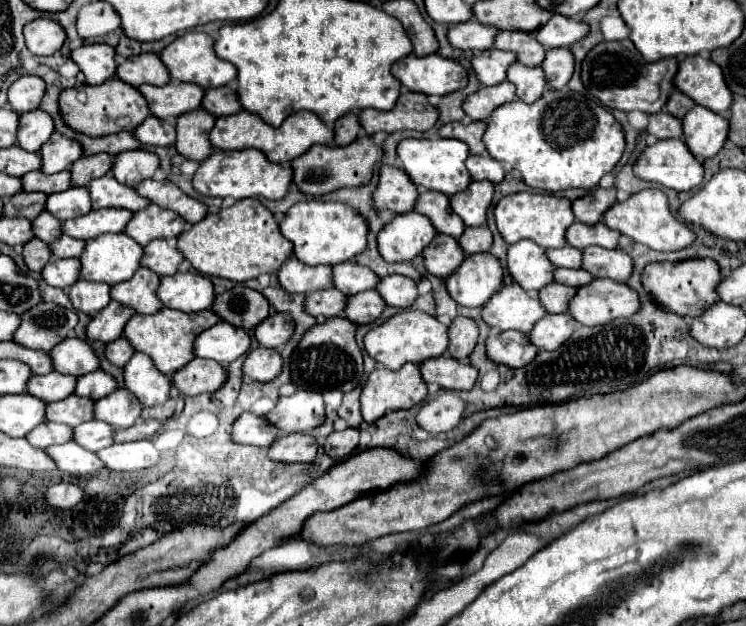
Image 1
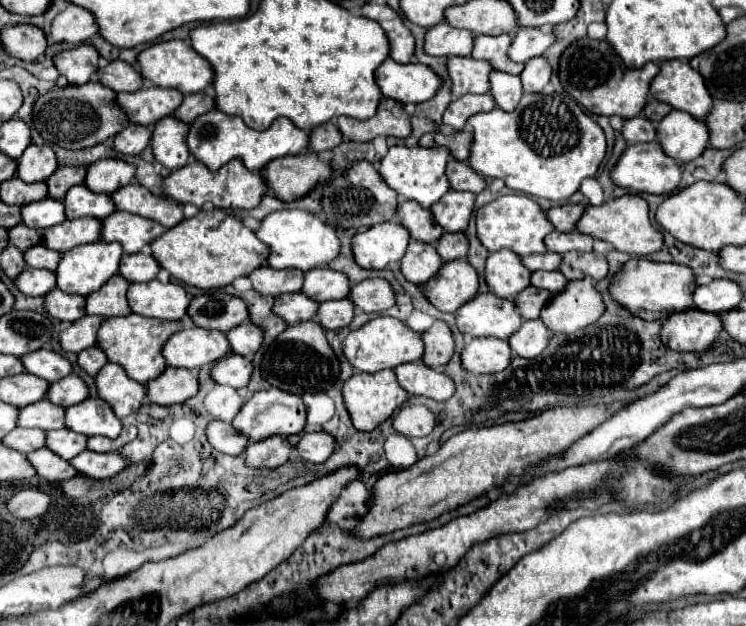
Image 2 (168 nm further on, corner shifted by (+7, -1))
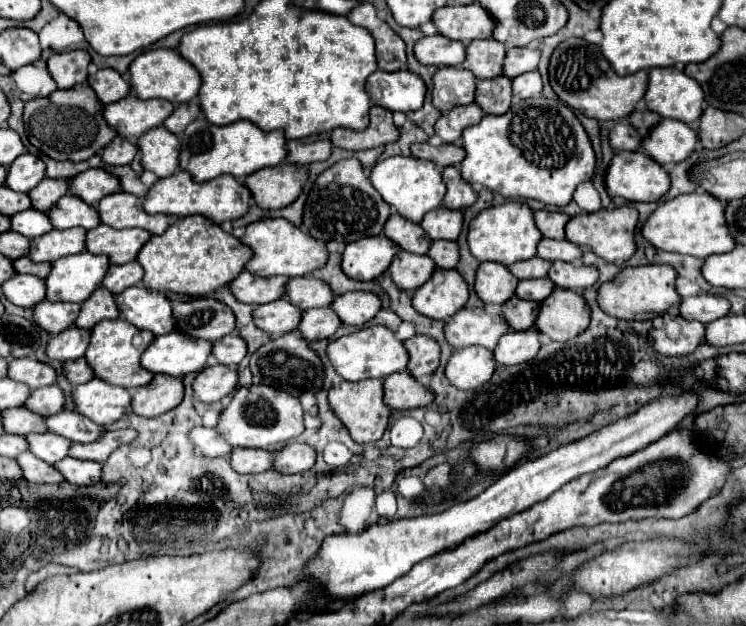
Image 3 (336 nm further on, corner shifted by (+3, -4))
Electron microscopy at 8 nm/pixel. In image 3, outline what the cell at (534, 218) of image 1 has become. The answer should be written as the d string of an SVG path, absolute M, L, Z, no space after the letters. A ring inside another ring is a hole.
M508 200L500 206L492 206L482 210L472 222L470 222L470 232L468 232L468 244L470 252L480 260L480 262L502 262L506 266L512 266L514 262L528 260L536 256L536 246L542 240L542 232L538 230L534 222L534 212L526 202L516 202Z

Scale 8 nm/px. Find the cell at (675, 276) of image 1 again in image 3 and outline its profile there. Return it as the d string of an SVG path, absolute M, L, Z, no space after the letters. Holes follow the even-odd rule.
M668 264L624 268L614 280L600 286L598 304L606 314L620 320L654 320L668 308L680 304L680 296L676 292L676 276L676 270Z

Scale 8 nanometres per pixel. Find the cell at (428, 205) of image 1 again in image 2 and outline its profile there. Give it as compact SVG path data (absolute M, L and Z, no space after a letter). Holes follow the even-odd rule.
M400 201L398 205L398 221L408 229L410 237L422 243L436 243L442 235L442 227L438 227L428 209L422 209L414 201Z

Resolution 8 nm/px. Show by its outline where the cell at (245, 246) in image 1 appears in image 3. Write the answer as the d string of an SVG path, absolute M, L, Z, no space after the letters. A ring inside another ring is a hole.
M186 216L174 222L164 234L152 236L138 254L144 268L144 286L150 290L178 292L190 296L208 296L214 290L230 284L252 258L250 248L206 216Z

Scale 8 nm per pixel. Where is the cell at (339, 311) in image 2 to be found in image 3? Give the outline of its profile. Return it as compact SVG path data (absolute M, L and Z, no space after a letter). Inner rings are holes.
M310 308L302 314L302 324L298 330L308 342L328 338L342 326L342 320L334 314L336 312L332 308Z

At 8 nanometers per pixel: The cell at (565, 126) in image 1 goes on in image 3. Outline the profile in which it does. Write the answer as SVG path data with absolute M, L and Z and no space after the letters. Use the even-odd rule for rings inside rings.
M544 96L518 100L518 114L514 110L502 116L486 114L478 124L464 128L462 146L466 158L460 172L470 184L478 182L506 198L532 198L546 206L566 206L576 186L592 180L596 170L590 136L574 110Z

